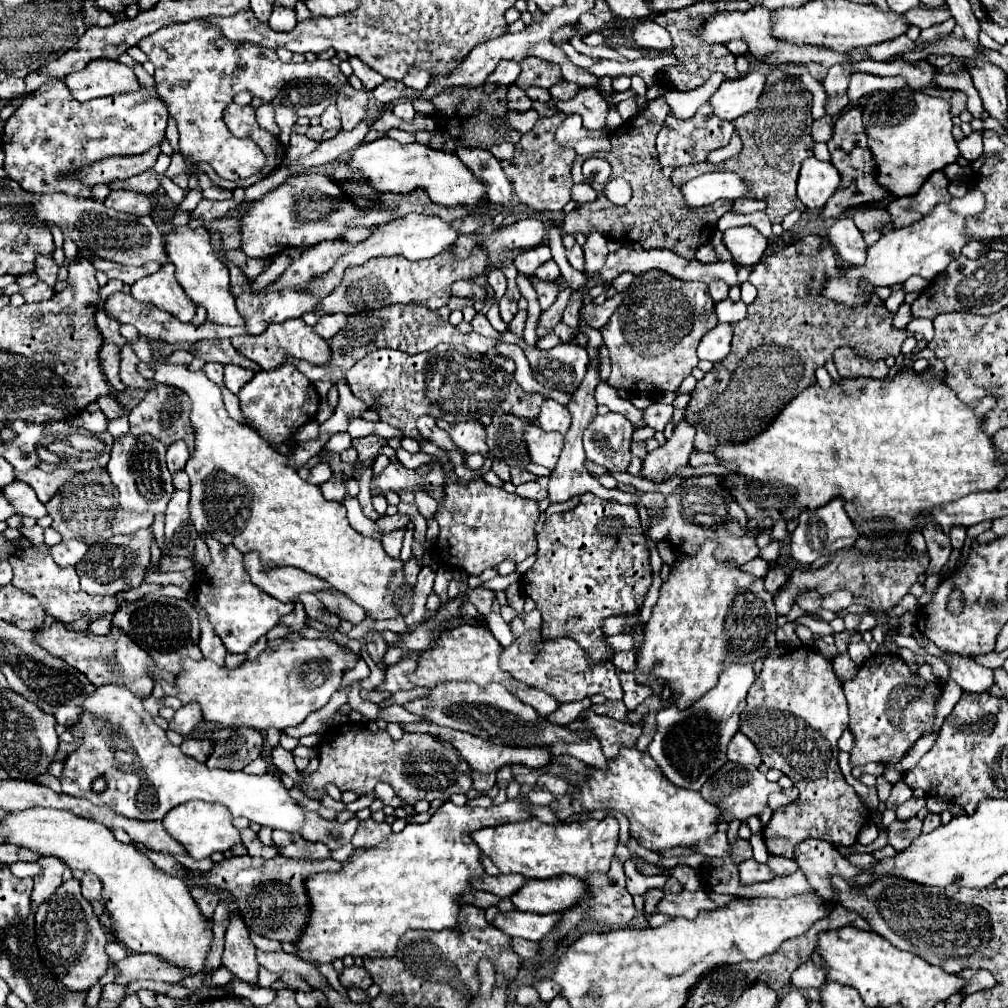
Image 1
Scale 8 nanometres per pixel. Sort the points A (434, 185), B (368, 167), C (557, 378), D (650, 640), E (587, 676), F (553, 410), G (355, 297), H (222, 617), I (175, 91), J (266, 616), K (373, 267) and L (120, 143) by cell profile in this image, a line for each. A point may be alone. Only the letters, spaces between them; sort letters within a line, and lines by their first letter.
A B
C
D
E
F
G K
H J
I
L

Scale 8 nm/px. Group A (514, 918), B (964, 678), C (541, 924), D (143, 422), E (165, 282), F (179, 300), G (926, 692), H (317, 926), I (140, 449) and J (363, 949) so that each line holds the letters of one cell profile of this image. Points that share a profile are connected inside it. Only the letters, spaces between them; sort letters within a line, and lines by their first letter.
A C
B
D
E F
G
H J
I

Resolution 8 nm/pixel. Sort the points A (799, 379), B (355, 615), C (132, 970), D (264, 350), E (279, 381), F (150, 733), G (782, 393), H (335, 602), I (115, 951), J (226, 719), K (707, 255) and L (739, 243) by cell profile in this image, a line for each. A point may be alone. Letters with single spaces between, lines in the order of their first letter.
A G
B H
C
D
E
F
I
J
K
L

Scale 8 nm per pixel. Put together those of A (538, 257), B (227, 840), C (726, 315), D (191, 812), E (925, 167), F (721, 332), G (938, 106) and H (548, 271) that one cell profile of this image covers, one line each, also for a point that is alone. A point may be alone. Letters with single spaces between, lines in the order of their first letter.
A
B D
C
E G
F
H

